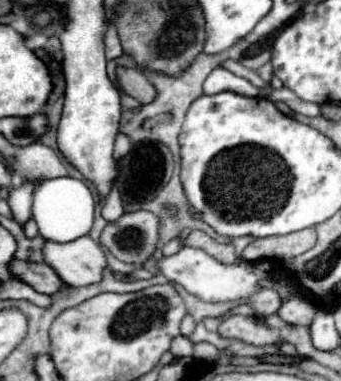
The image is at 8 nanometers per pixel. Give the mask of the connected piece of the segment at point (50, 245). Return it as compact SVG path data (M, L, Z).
M89 235L79 237L71 243L47 241L43 255L45 263L73 287L99 283L107 269L105 253Z

